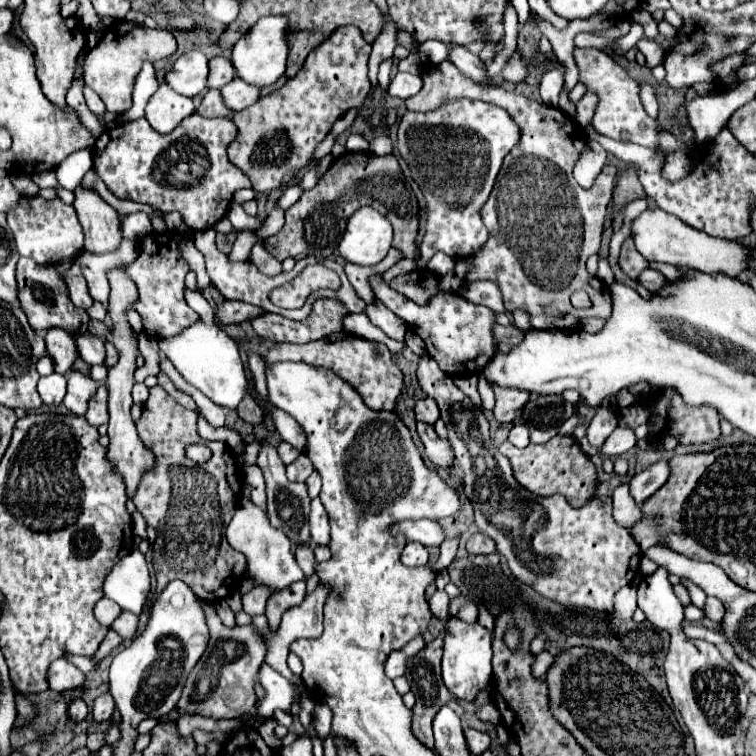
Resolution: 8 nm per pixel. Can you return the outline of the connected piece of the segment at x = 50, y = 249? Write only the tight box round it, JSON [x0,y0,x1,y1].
[7,195,81,265]

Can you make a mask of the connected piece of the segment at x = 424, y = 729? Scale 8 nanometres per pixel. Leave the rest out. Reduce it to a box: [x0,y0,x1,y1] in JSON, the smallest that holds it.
[405,630,453,749]

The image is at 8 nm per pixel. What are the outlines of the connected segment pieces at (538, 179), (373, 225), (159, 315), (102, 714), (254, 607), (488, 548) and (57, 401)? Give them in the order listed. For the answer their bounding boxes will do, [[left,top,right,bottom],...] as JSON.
[[405,59,617,329],[339,207,391,265],[127,233,199,337],[91,693,113,723],[243,587,269,615],[467,533,495,555],[37,373,67,405]]

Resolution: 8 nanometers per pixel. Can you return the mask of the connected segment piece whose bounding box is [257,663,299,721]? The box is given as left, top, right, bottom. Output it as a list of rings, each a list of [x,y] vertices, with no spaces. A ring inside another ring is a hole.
[[[263,663],[259,669],[259,681],[265,687],[265,699],[257,707],[261,719],[267,721],[277,709],[289,711],[293,707],[293,701],[299,695],[299,687],[295,687],[289,679],[281,677],[275,669]]]

